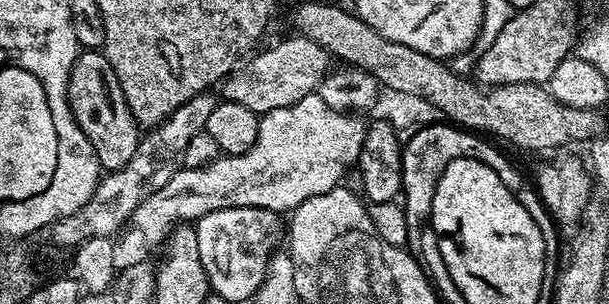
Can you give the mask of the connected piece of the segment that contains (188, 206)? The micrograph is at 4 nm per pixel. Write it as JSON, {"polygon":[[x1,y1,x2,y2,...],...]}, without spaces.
{"polygon":[[317,94,300,98,292,106,265,113,258,121,256,142,240,156,219,155,217,160,208,162,208,166,187,168,182,166,172,178,165,183,162,192,152,194,136,206,132,215,132,226,146,244,161,245,173,228,179,224,196,222,212,210,225,208,263,208,269,212,289,214,299,208,308,198,324,194,339,187,346,176,346,171,353,169,358,162,358,155,364,142,368,124,364,119,349,112,337,112,328,106,328,102]]}

